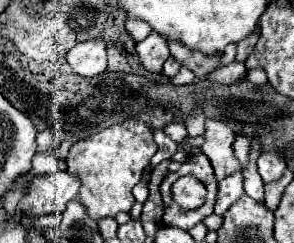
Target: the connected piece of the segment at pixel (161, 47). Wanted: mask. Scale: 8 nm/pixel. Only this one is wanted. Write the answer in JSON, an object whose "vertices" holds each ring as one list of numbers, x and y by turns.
{"vertices":[[151,33,147,39,137,43,137,55,139,55,139,59,147,71,161,73,163,63,169,57,167,41,159,33]]}

